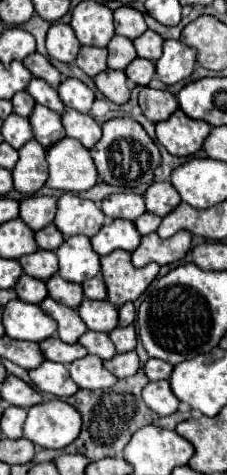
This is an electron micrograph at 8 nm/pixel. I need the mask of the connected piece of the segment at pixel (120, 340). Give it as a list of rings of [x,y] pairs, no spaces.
[[[127,326],[127,328],[115,328],[109,338],[113,340],[117,352],[131,352],[137,346],[137,334],[135,334],[135,326]]]

